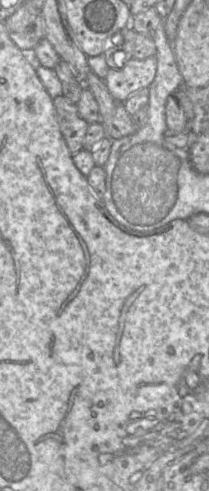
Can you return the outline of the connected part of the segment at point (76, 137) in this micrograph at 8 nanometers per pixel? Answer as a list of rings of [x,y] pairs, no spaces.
[[[64,96],[53,99],[56,118],[69,151],[74,154],[84,150],[84,139],[89,124],[80,117],[77,104]]]

